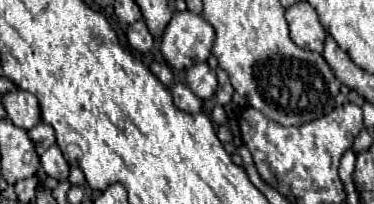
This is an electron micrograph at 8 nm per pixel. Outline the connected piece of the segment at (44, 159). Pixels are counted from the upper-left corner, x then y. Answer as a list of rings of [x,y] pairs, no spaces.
[[[53,144],[53,146],[41,156],[41,166],[43,166],[43,170],[47,172],[47,176],[57,178],[59,182],[61,182],[61,180],[67,180],[67,176],[69,176],[69,164],[67,164],[67,160],[63,158],[61,148],[59,148],[57,144]]]

